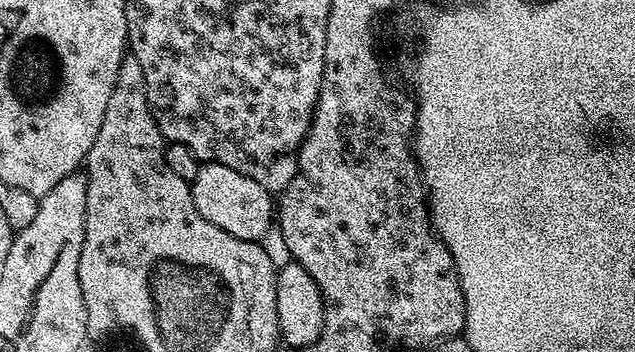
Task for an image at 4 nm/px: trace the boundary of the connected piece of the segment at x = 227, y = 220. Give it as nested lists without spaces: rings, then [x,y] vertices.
[[[203,162],[194,180],[190,182],[190,191],[196,204],[196,212],[200,212],[200,216],[204,216],[208,224],[216,224],[216,228],[224,228],[224,232],[232,232],[232,236],[240,240],[262,242],[265,234],[272,230],[276,202],[271,191],[256,184],[252,176],[236,172],[236,168],[228,168],[215,162]]]

